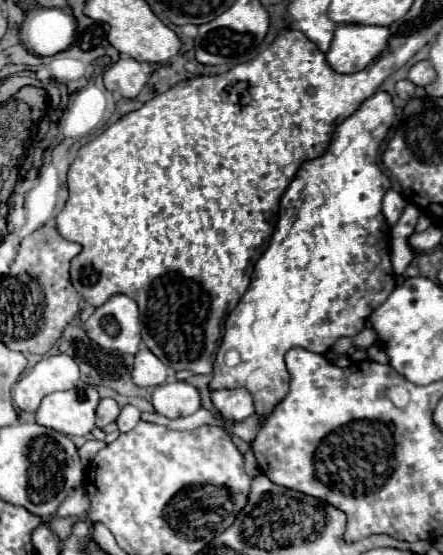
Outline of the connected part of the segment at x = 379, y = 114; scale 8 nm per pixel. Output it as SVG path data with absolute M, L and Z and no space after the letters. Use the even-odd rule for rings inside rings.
M378 91L368 97L354 115L344 119L334 135L328 151L312 161L306 161L294 181L280 199L278 223L268 249L254 265L248 291L242 295L236 309L226 317L224 337L214 361L210 389L244 387L254 397L258 413L270 413L288 393L284 355L292 347L302 347L314 353L326 353L340 337L354 337L364 329L368 315L386 301L396 287L396 275L390 265L390 225L382 215L382 199L390 189L390 179L378 167L378 149L386 139L396 117L392 95ZM236 349L240 363L226 367L226 351Z

